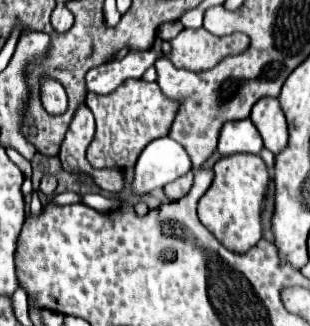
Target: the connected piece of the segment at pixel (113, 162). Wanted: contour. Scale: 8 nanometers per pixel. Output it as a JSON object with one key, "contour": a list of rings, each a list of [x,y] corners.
{"contour":[[[129,78],[111,94],[87,94],[87,108],[93,112],[97,122],[95,138],[87,150],[87,160],[93,168],[131,168],[135,166],[145,144],[155,138],[167,136],[179,110],[179,100],[163,96],[157,82],[145,82]]]}

